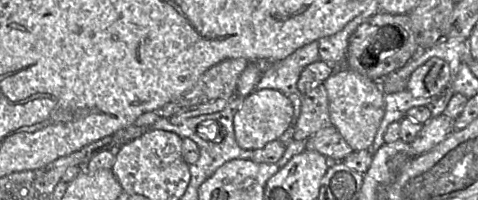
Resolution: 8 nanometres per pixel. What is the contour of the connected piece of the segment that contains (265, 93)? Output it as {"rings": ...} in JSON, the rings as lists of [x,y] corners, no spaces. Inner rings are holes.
{"rings":[[[276,89],[254,90],[247,95],[233,119],[235,139],[246,150],[263,148],[267,143],[278,140],[289,127],[293,117],[293,104],[289,97]]]}

